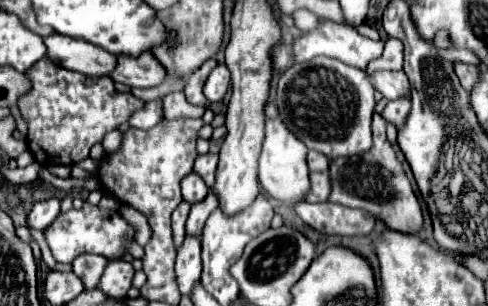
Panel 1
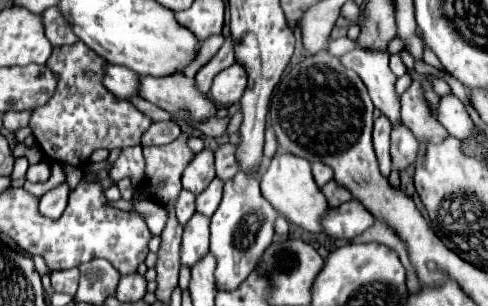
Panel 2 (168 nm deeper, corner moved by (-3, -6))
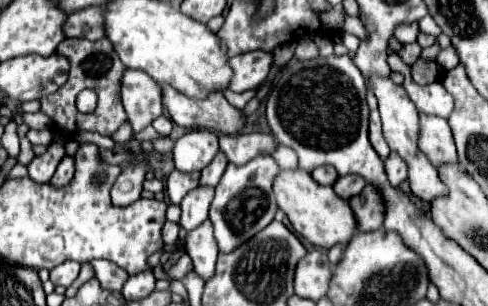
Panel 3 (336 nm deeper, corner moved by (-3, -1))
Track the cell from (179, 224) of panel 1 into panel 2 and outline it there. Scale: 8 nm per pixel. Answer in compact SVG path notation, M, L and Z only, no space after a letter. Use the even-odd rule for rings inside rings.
M183 190L175 208L177 208L177 220L179 220L179 224L185 226L189 222L189 218L195 214L195 196L191 192Z

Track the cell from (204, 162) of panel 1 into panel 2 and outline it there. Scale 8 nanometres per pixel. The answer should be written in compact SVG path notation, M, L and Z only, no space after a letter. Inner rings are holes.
M223 144L215 152L215 172L217 172L217 178L223 182L231 180L239 172L239 166L235 162L235 146L233 144Z

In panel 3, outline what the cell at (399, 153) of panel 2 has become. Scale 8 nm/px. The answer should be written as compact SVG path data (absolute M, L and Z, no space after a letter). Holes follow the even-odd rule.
M389 153L383 163L385 163L385 173L387 173L389 183L393 183L393 187L399 187L407 179L405 161L397 153Z

